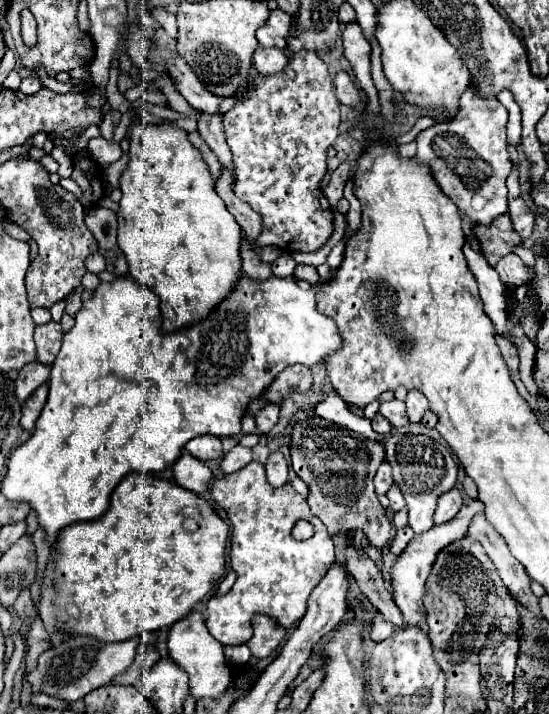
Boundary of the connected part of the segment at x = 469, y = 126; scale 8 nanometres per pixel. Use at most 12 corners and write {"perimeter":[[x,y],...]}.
{"perimeter":[[472,89],[412,161],[476,225],[508,211],[508,111]]}

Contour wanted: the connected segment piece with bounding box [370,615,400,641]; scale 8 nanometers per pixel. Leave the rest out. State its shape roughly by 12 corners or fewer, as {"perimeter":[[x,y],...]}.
{"perimeter":[[382,615],[372,619],[372,639],[384,641],[400,631],[384,621]]}

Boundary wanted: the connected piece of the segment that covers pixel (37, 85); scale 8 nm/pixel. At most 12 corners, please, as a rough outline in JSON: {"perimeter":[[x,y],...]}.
{"perimeter":[[38,77],[22,79],[20,91],[34,95],[42,89]]}

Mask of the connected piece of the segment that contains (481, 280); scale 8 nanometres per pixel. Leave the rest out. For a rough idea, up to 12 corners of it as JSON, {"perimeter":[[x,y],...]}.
{"perimeter":[[464,245],[484,311],[496,333],[506,327],[506,287],[488,261]]}

